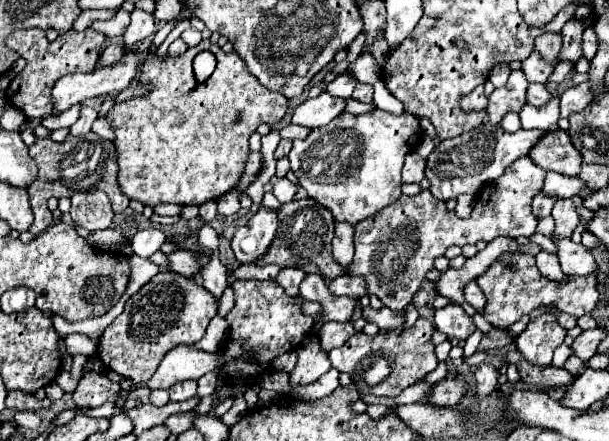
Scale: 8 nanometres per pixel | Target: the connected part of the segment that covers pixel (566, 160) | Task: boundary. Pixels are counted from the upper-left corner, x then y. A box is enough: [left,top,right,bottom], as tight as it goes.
[529,131,581,177]

